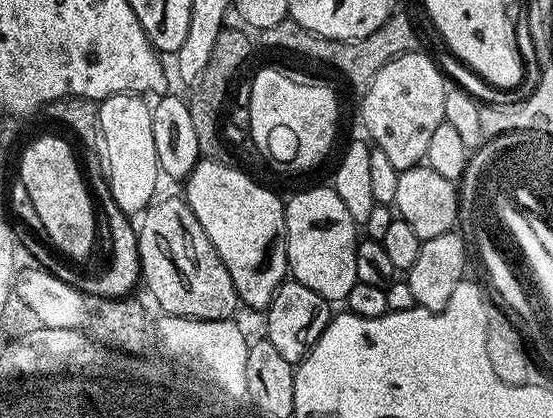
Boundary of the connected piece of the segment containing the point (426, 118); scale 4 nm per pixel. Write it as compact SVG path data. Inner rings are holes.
M419 50L392 59L359 100L360 119L368 130L367 138L386 153L390 165L398 172L425 162L424 154L430 146L430 137L438 125L444 123L444 104L448 83L436 63Z

